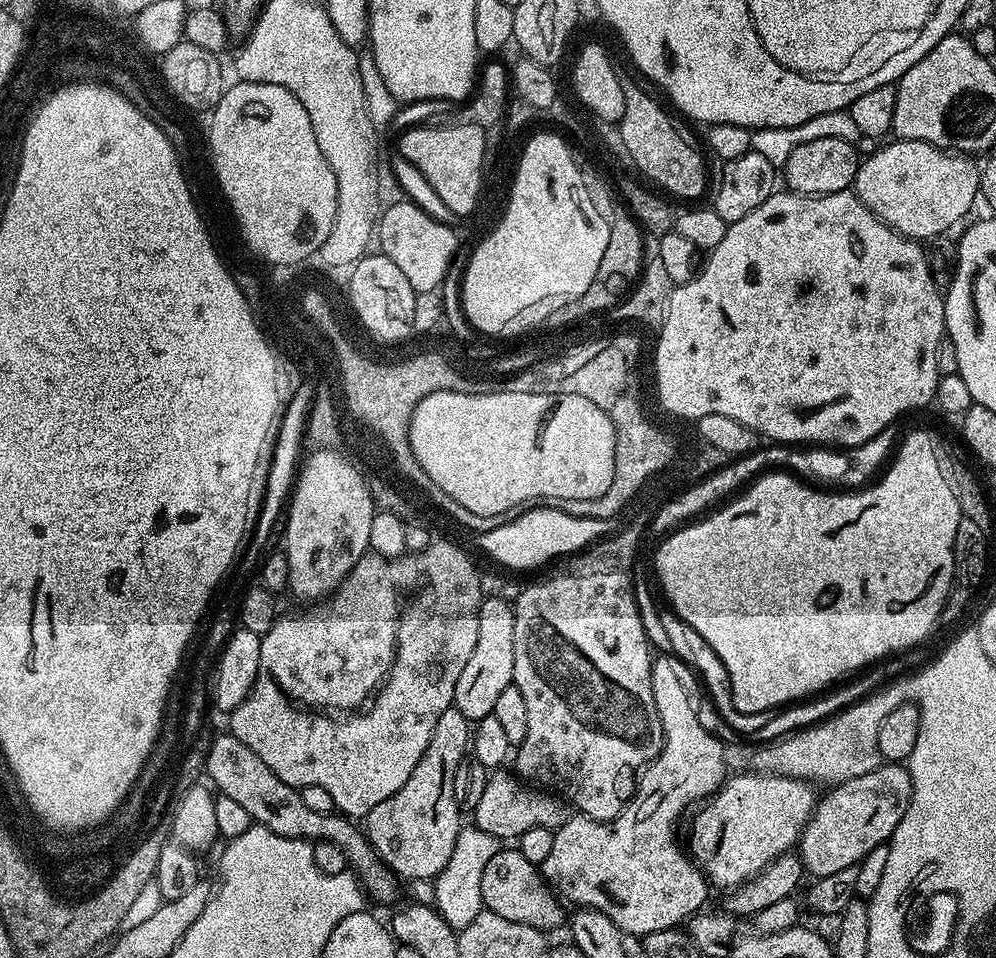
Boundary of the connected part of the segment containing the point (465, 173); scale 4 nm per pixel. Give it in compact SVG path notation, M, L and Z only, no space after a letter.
M471 122L464 124L442 124L434 126L415 126L403 129L400 135L399 155L422 172L424 178L433 186L439 198L454 212L457 218L468 216L476 208L480 196L480 183L484 180L484 131Z

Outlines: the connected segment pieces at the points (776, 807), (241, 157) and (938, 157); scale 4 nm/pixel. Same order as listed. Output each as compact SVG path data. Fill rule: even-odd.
M747 770L741 776L729 775L715 794L708 797L695 809L696 825L692 828L692 848L690 852L697 861L702 862L702 871L713 885L725 890L740 887L749 877L758 875L768 864L797 847L800 833L808 819L816 810L818 792L806 780L795 780L780 775Z
M236 82L233 85L233 88L232 85L225 87L223 98L210 112L212 116L212 125L208 128L208 148L212 151L210 168L220 168L220 181L224 183L224 188L228 188L228 197L232 200L232 204L236 204L236 213L240 215L240 220L244 220L248 236L255 248L260 248L264 256L272 256L272 260L291 260L304 256L311 248L316 248L317 243L327 242L330 226L334 226L332 214L336 211L338 202L338 182L334 182L334 170L330 170L330 162L326 162L326 158L322 158L322 150L318 150L318 138L314 138L314 126L310 126L310 114L306 114L302 102L298 102L298 98L290 94L290 90L282 90L282 86L262 82Z
M893 139L891 143L861 163L854 185L856 195L875 216L910 240L927 242L933 236L945 235L971 210L972 203L977 203L977 161L917 140Z

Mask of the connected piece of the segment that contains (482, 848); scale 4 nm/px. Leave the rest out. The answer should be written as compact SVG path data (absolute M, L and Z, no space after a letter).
M472 822L465 823L458 834L458 842L454 846L454 854L450 854L450 862L436 875L436 900L434 907L442 918L454 929L465 928L478 918L480 912L485 911L482 898L481 879L482 870L488 859L502 848L501 841L476 828Z

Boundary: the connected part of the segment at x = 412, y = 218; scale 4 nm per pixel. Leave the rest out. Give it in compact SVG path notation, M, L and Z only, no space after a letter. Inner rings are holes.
M404 198L401 201L401 204L392 204L389 208L387 205L381 211L378 225L379 251L390 258L398 270L402 270L406 282L410 282L416 293L437 291L456 256L456 236L449 225L435 220L411 200Z

